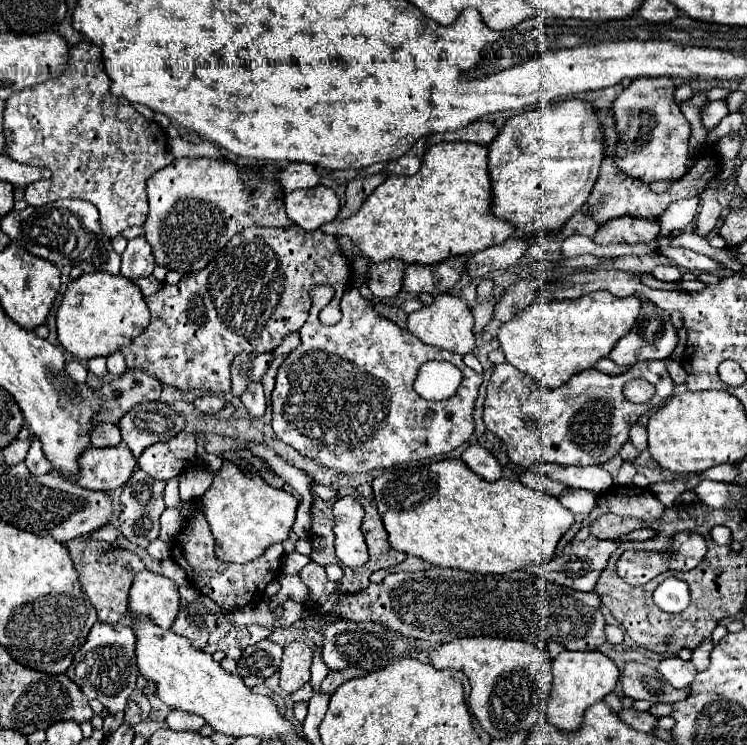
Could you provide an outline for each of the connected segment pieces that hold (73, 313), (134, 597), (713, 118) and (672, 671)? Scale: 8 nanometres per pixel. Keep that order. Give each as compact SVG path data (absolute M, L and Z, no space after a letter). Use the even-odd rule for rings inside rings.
M85 273L69 283L57 309L57 339L77 359L107 357L135 339L149 323L149 309L139 287L123 275Z
M145 569L131 585L129 611L133 617L147 617L157 627L169 629L179 611L179 591L171 579Z
M721 99L721 101L711 101L705 109L703 109L703 125L705 125L705 129L713 129L723 117L727 117L729 115L729 105L727 105L727 101L725 99Z
M665 657L659 661L657 671L677 689L683 689L693 683L697 669L693 661L683 661L681 657Z

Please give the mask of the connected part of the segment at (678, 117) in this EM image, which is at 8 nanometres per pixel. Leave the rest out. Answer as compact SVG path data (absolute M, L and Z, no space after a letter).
M635 79L613 101L613 115L619 131L619 145L615 153L617 167L641 181L675 181L689 169L689 121L681 115L673 101L675 85L671 79Z

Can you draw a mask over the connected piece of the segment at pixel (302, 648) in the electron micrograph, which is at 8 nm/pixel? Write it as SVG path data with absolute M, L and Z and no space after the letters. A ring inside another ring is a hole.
M291 641L283 647L283 657L281 657L281 667L279 667L279 673L281 673L279 685L285 693L291 695L303 683L309 681L311 657L313 657L313 651L303 641Z

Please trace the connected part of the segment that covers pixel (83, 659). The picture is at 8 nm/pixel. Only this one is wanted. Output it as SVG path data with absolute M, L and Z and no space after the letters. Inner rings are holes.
M95 623L87 635L85 645L73 657L73 663L67 669L67 677L77 683L85 697L93 697L109 707L109 713L121 713L127 709L127 701L137 687L137 657L135 657L135 633L131 627L115 623Z

